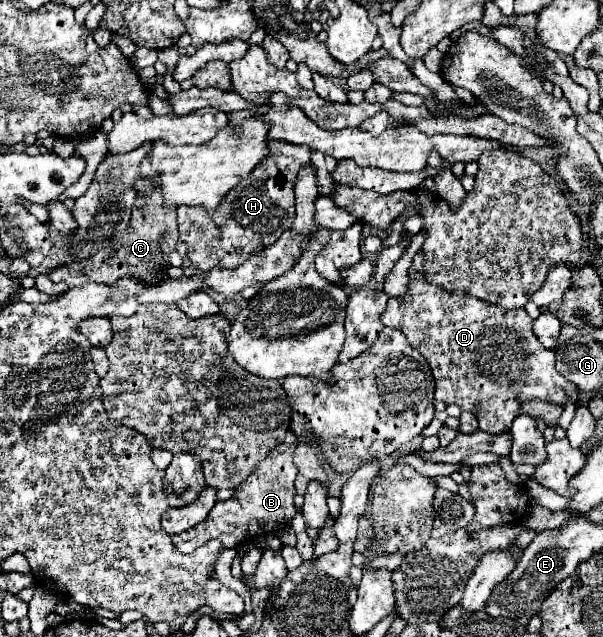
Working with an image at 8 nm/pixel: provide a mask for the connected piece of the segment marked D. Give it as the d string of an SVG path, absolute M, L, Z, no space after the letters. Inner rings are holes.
M418 252L408 270L408 292L402 298L390 298L388 308L382 314L382 324L402 330L408 344L426 358L436 380L436 400L442 400L444 404L456 404L462 410L472 412L478 418L480 430L488 434L500 434L504 430L510 430L520 404L526 400L546 400L560 406L566 406L566 402L574 402L576 406L580 404L578 388L556 370L556 354L538 342L536 334L532 332L532 318L524 308L504 310L468 294L458 296L444 292L440 286L428 284L420 268L422 256Z

